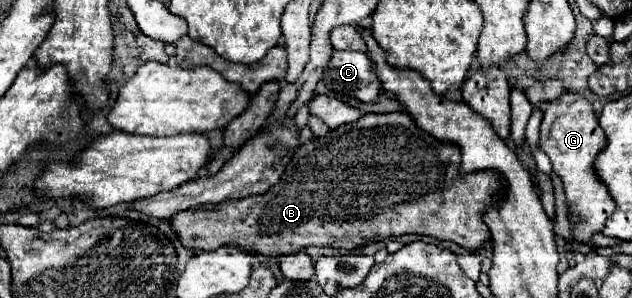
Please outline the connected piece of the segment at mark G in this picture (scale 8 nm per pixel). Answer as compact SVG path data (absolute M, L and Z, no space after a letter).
M568 90L556 100L546 104L542 126L540 126L540 148L548 154L554 174L558 174L564 182L566 202L570 210L580 216L578 226L572 226L572 234L576 240L584 244L590 244L592 234L604 228L606 218L614 210L614 204L606 192L606 186L602 182L596 182L598 178L592 168L594 158L602 150L604 144L606 144L606 134L598 124L592 104L584 96Z

